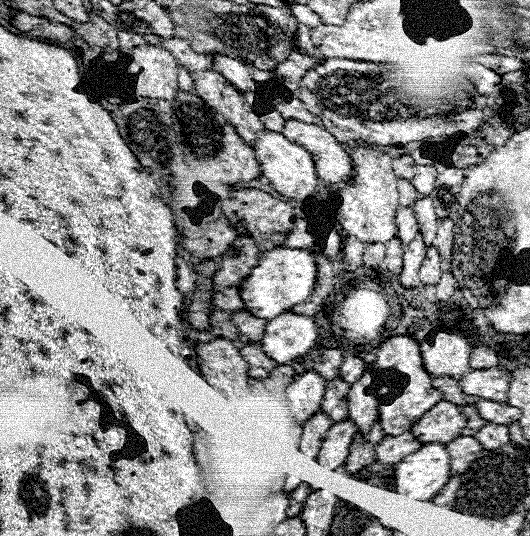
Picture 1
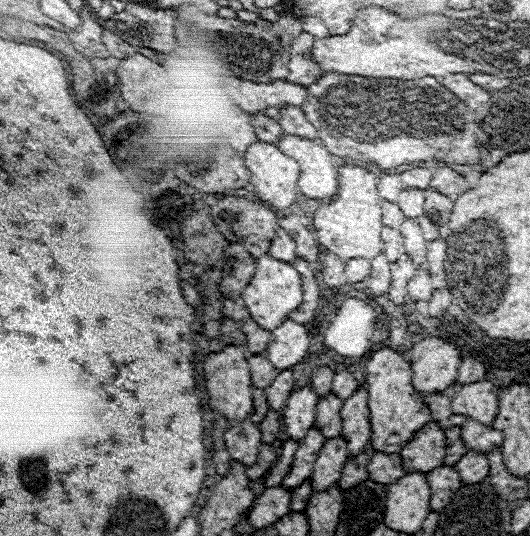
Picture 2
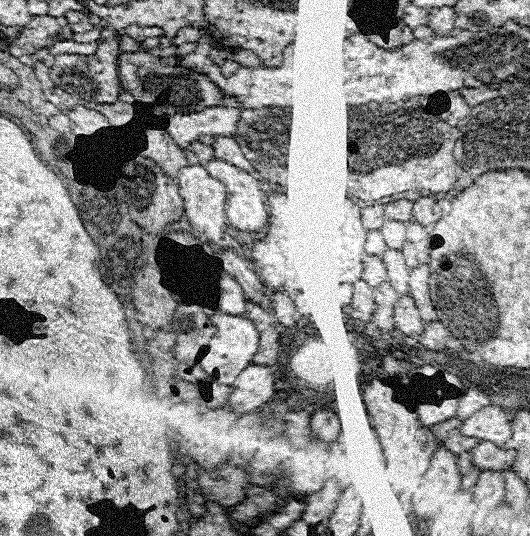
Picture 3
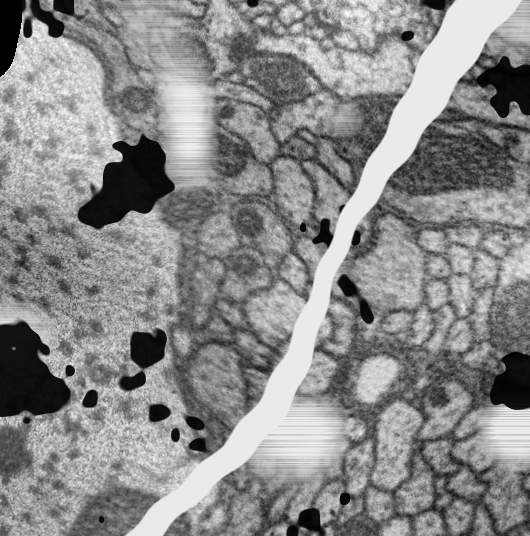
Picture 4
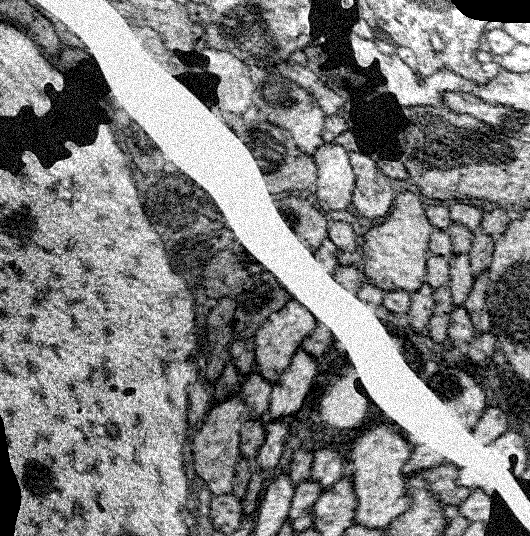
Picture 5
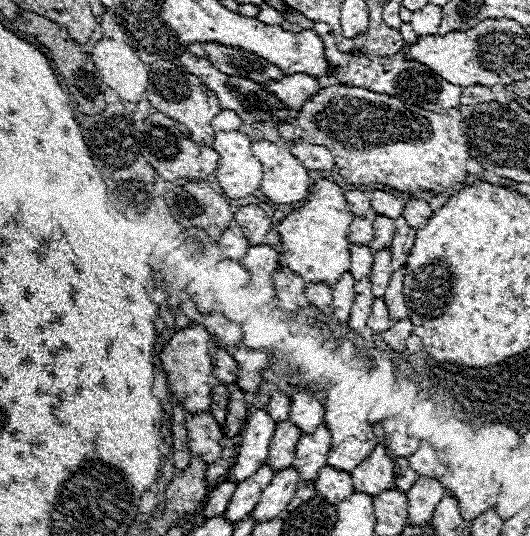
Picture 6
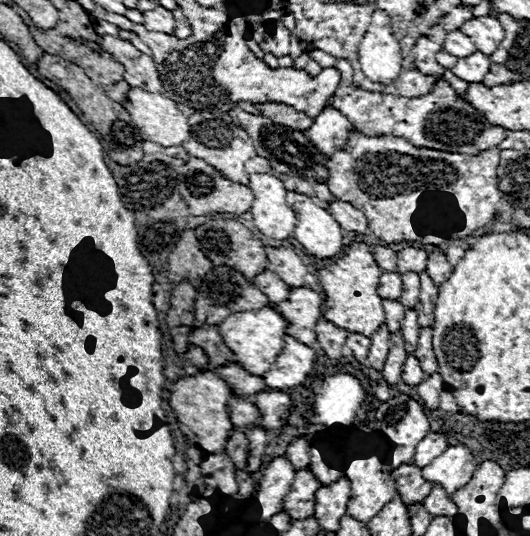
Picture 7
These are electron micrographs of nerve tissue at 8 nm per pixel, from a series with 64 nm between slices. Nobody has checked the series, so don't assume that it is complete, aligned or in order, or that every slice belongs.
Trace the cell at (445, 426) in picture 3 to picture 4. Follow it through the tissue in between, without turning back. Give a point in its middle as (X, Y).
(438, 452)

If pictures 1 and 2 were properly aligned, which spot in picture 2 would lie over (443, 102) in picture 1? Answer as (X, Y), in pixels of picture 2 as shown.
(432, 119)

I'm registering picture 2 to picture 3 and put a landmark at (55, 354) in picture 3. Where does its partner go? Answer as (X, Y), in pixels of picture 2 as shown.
(106, 297)

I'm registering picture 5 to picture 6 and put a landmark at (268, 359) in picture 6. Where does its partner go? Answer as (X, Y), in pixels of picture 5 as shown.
(290, 422)

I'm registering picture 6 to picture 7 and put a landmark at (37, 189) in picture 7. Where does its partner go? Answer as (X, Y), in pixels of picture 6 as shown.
(3, 138)

